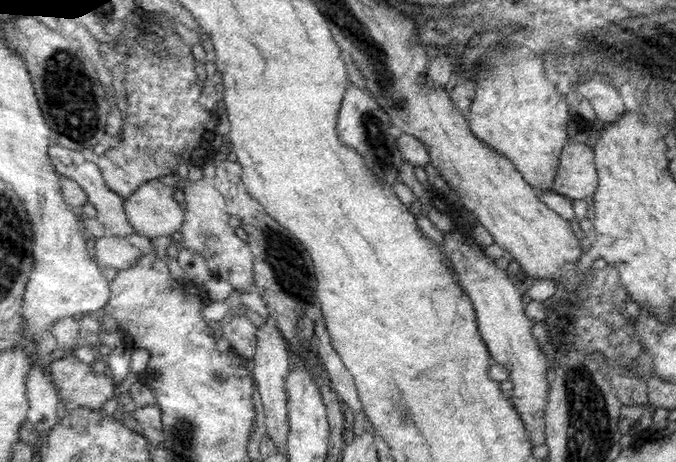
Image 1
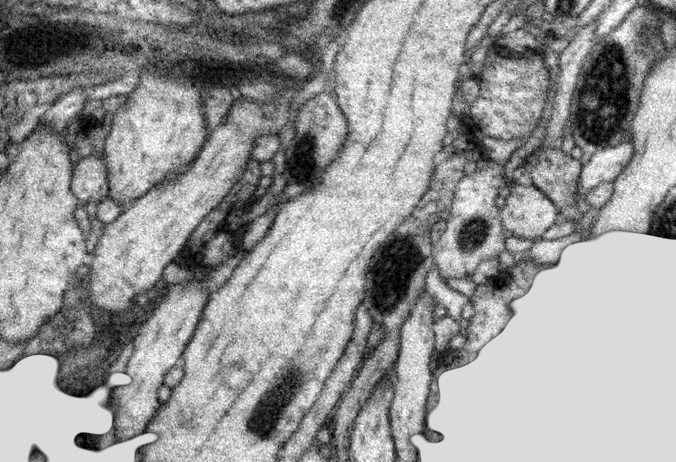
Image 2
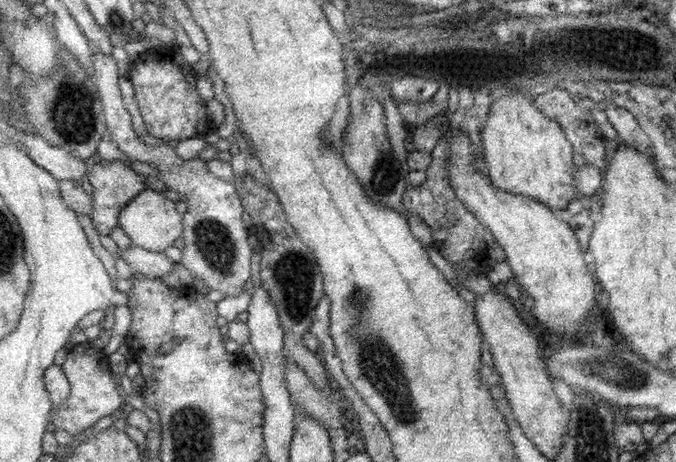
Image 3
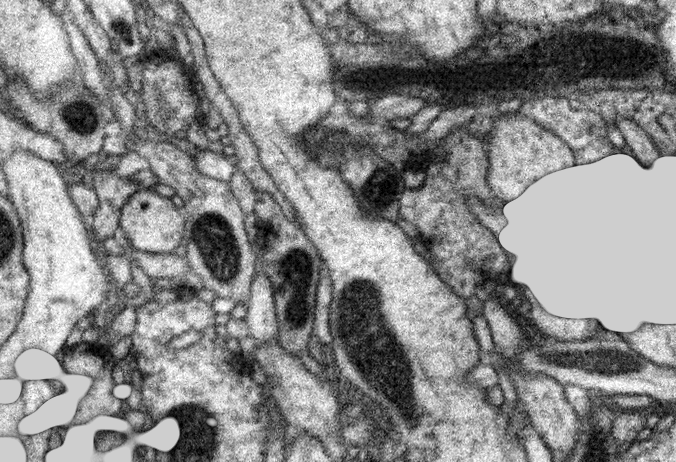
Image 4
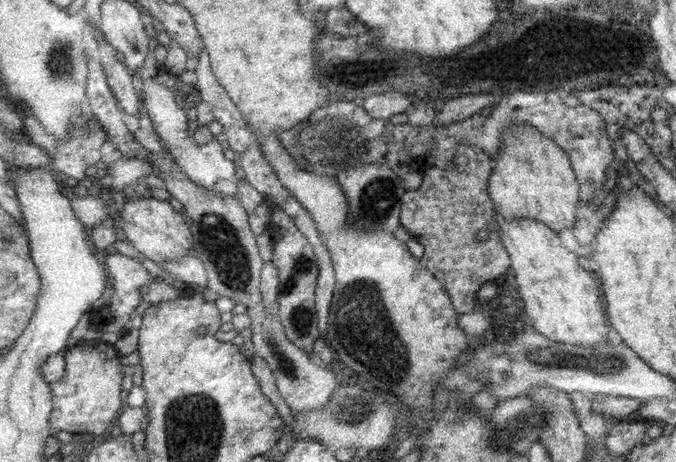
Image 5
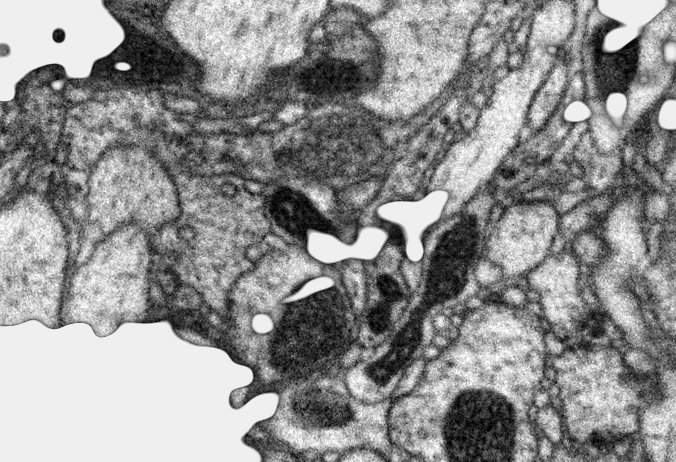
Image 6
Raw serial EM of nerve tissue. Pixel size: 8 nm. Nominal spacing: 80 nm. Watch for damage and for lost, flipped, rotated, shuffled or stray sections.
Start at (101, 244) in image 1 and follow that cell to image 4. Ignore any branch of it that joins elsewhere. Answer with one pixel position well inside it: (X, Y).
(164, 267)

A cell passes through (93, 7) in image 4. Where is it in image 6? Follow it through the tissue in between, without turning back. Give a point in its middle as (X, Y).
(471, 163)

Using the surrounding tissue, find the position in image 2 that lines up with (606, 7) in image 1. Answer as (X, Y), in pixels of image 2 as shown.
(83, 3)

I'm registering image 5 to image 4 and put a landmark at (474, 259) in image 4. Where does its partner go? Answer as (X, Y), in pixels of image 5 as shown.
(470, 258)

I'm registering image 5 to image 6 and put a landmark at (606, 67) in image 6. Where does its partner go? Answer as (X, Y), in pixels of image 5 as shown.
(70, 73)

